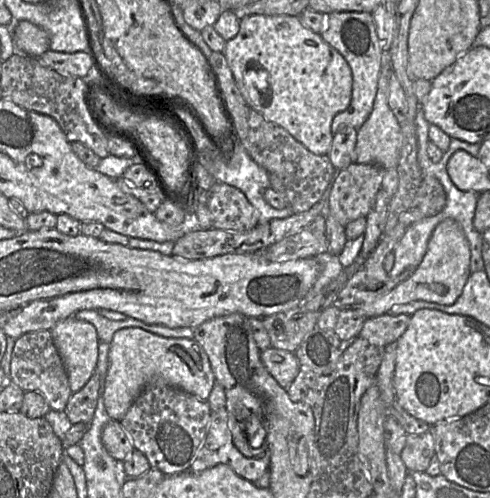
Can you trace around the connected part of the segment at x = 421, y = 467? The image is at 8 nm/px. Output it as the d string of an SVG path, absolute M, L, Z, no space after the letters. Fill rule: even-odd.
M432 429L424 434L408 434L400 454L409 472L424 472L435 455L435 437Z

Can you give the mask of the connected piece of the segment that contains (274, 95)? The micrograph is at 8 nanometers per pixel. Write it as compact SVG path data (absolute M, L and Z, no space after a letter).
M250 15L240 20L239 32L233 39L226 41L223 55L226 58L228 67L232 72L234 81L241 95L254 111L262 115L267 121L285 129L311 153L315 155L328 155L333 139L331 131L332 120L338 113L345 111L349 107L352 98L352 72L347 62L338 51L325 42L320 34L316 34L306 28L299 16Z

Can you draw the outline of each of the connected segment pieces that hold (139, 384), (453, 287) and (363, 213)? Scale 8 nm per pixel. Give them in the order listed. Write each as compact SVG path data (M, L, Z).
M140 328L118 330L109 343L108 370L102 393L109 417L120 422L150 384L179 388L207 401L215 384L215 376L207 354L194 339L164 338Z
M447 218L434 229L422 261L407 280L387 294L377 297L371 302L364 302L351 308L356 309L363 317L368 319L389 313L393 306L413 301L452 305L461 295L470 274L469 242L460 224L452 218Z
M351 163L333 180L326 212L346 226L360 217L367 217L381 189L384 171L372 164Z

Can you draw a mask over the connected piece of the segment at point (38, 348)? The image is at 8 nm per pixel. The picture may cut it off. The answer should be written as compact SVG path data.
M50 331L29 332L16 339L10 362L10 381L24 392L41 393L51 410L65 410L72 391L67 372L53 343Z

